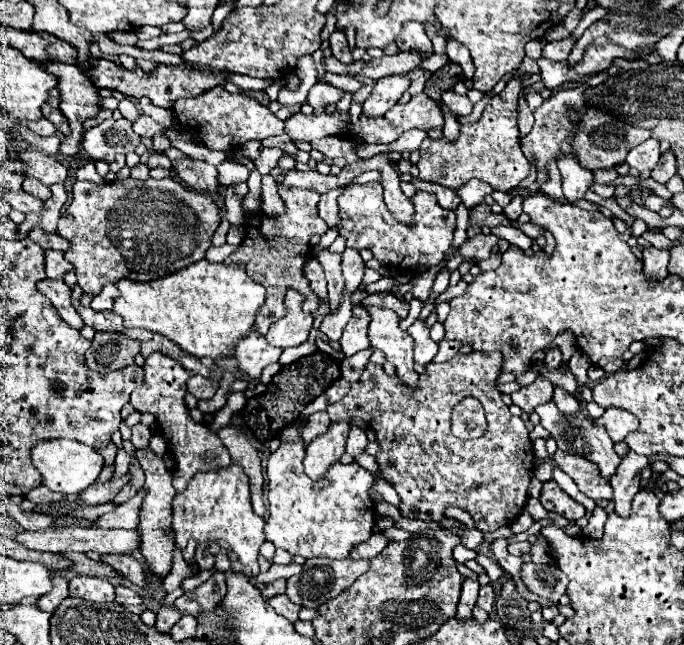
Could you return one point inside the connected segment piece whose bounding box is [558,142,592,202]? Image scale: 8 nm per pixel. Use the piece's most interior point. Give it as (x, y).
(575, 180)

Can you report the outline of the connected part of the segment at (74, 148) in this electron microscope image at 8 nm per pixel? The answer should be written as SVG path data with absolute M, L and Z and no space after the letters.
M44 64L46 70L58 76L60 88L60 110L68 118L72 134L66 142L60 144L60 152L64 156L76 158L82 144L84 134L84 120L94 118L100 112L100 96L98 88L82 74L80 68L74 64Z

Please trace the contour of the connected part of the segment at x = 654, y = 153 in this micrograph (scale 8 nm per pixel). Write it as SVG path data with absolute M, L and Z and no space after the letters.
M654 138L638 144L636 148L632 148L628 152L628 158L626 162L636 168L640 174L646 172L646 170L653 170L658 164L660 159L660 144Z

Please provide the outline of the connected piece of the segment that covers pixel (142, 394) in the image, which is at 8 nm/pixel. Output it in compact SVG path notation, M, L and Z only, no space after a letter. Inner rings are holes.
M152 354L146 358L144 364L144 384L140 390L134 390L130 394L130 404L134 406L134 410L138 412L150 412L156 416L156 432L166 440L168 444L168 452L172 456L172 460L176 460L174 464L174 472L180 472L180 476L194 476L198 472L206 472L206 470L220 470L220 468L228 468L232 464L228 450L224 448L224 444L220 442L218 434L212 432L206 424L198 424L196 420L192 420L190 410L184 402L184 394L186 394L186 380L192 376L192 372L184 370L176 360L164 356L164 354ZM212 450L216 452L216 462L200 462L200 454Z

